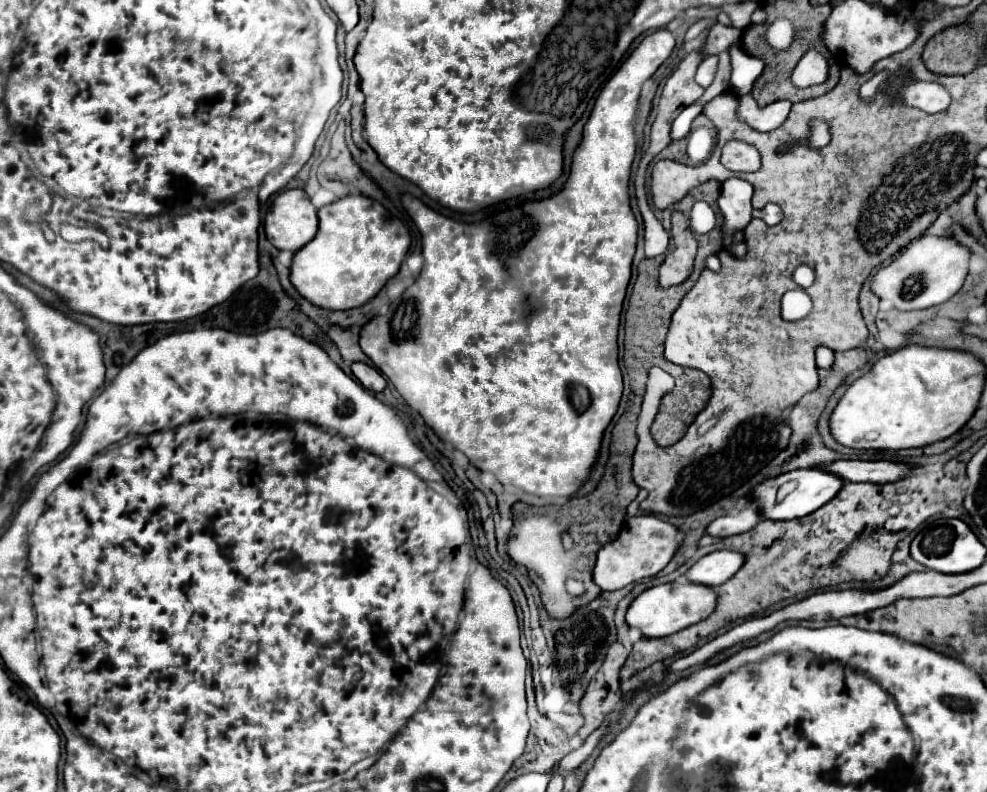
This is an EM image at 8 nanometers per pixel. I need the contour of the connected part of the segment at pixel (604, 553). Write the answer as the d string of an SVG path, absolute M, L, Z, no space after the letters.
M653 515L627 517L619 535L605 543L597 553L597 585L603 591L617 591L645 577L655 577L675 555L679 543L675 541L677 529Z

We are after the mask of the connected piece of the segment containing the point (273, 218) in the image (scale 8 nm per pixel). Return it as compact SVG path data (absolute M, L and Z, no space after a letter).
M289 189L275 197L263 227L273 247L295 253L315 237L317 209L303 189Z

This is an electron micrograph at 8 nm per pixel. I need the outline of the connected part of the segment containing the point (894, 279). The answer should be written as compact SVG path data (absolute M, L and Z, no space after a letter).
M925 235L913 241L895 261L871 277L871 293L887 299L899 311L917 311L949 301L963 285L969 271L969 251L949 237Z

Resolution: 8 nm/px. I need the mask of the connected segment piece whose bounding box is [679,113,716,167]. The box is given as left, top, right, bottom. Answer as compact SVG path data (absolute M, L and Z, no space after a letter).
M699 114L692 122L689 133L685 138L679 141L685 141L685 145L683 145L683 151L685 154L692 155L695 158L696 167L701 162L705 162L710 156L714 145L716 143L716 130L713 123L703 114Z

